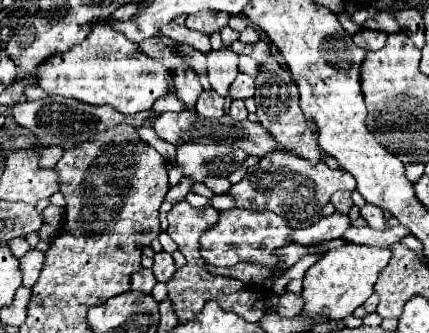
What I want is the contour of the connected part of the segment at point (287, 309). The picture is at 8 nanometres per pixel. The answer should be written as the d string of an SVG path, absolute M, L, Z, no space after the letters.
M284 293L280 297L280 315L282 317L294 317L302 311L304 307L304 301L302 301L302 295L296 295L296 293Z

